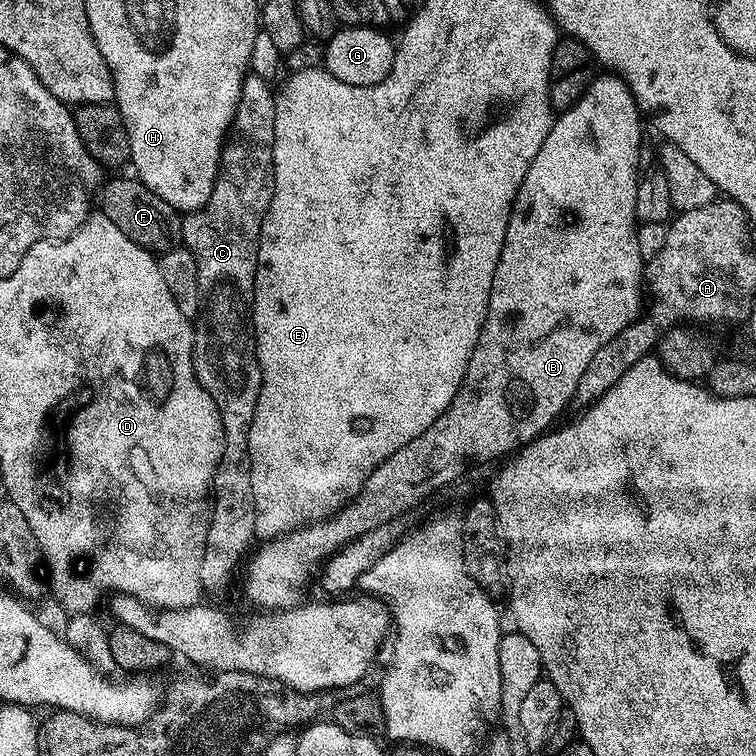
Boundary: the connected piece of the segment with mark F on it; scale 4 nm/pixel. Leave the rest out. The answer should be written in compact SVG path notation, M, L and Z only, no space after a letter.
M124 174L113 175L116 176L113 180L105 179L98 192L98 208L107 223L118 226L118 230L126 234L130 242L138 242L138 246L150 253L163 254L177 247L182 240L181 213L172 208L170 202L162 202L162 198L151 192L140 179L120 175Z

